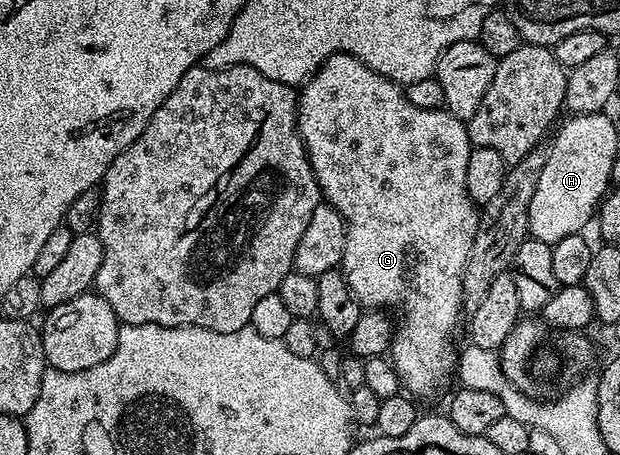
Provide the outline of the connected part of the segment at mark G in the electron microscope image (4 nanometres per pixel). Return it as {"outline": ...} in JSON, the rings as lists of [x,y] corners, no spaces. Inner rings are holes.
{"outline":[[[334,53],[314,72],[314,76],[301,86],[298,93],[298,133],[302,136],[302,142],[310,160],[310,169],[316,175],[325,204],[331,205],[346,220],[346,250],[342,256],[340,268],[346,274],[348,287],[353,291],[354,298],[371,310],[391,311],[390,309],[394,309],[399,319],[398,321],[396,319],[394,339],[390,343],[388,357],[398,375],[401,388],[415,398],[432,396],[437,389],[444,388],[449,381],[452,381],[452,374],[456,369],[456,353],[455,350],[450,350],[450,336],[453,335],[454,328],[458,325],[458,316],[463,316],[464,313],[462,272],[465,264],[468,263],[473,240],[476,239],[480,212],[479,206],[475,205],[466,190],[468,155],[472,146],[470,137],[466,134],[465,124],[459,117],[453,117],[452,114],[447,113],[445,108],[412,107],[412,103],[408,103],[403,86],[372,71],[363,61],[350,53]]]}

